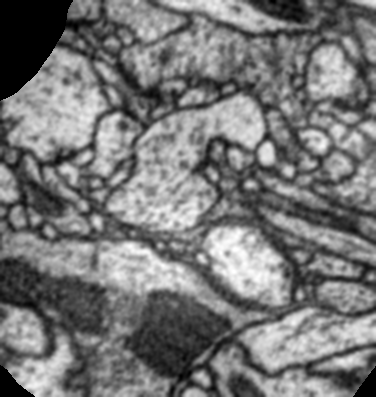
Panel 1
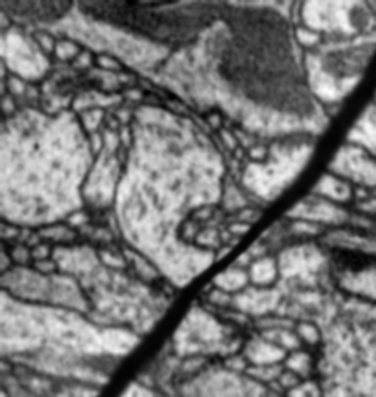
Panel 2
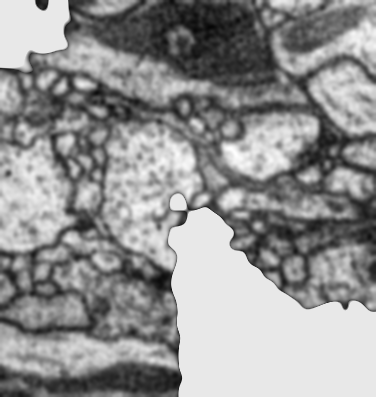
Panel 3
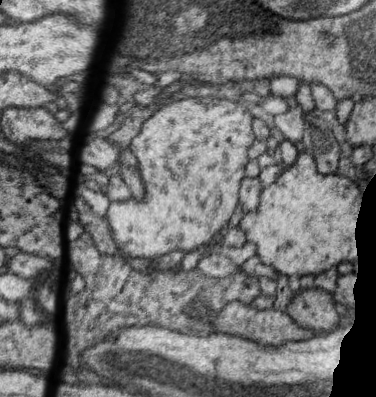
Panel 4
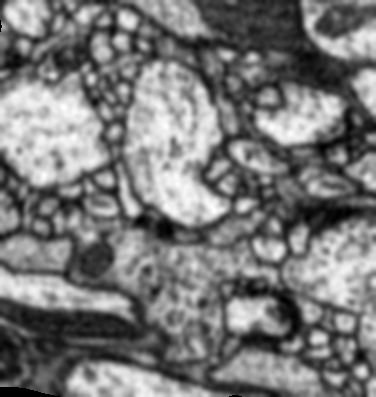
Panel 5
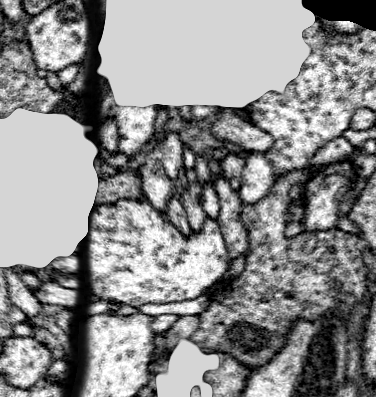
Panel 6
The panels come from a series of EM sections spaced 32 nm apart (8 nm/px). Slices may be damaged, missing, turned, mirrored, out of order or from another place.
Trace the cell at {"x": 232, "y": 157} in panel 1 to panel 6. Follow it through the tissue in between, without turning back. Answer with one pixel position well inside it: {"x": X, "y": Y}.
{"x": 193, "y": 207}

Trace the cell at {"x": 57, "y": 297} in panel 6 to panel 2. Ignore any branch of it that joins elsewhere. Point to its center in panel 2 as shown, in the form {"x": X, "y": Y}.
{"x": 94, "y": 98}

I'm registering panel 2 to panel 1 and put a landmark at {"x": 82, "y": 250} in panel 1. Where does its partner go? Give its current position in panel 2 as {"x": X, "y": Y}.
{"x": 144, "y": 66}

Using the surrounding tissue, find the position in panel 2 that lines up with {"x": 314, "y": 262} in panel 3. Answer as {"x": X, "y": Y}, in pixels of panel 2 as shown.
{"x": 284, "y": 261}

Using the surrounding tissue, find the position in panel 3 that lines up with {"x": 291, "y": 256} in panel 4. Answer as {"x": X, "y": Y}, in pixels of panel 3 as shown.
{"x": 25, "y": 236}

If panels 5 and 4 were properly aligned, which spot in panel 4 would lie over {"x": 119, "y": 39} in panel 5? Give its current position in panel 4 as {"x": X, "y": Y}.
{"x": 281, "y": 104}

